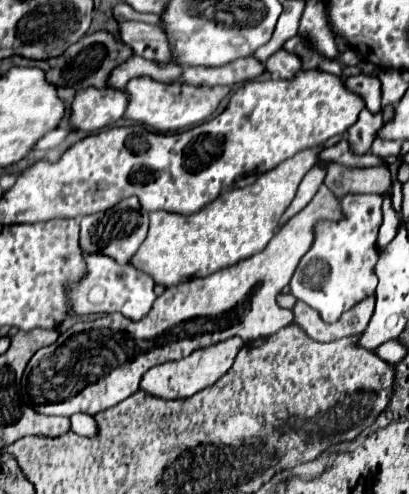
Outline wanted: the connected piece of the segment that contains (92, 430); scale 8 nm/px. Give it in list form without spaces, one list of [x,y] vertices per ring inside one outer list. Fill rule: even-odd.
[[[76,413],[70,418],[70,425],[76,434],[88,434],[84,438],[92,438],[97,434],[97,423],[91,415]]]

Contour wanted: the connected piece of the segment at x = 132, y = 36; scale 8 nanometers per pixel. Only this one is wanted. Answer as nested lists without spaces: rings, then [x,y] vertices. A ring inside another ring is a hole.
[[[126,20],[118,24],[118,32],[124,44],[130,46],[136,56],[168,62],[168,40],[164,40],[164,32],[160,32],[160,26]]]

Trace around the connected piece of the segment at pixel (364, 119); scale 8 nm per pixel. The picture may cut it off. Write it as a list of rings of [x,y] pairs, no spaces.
[[[366,108],[360,112],[356,124],[352,124],[348,128],[348,142],[352,152],[356,154],[366,154],[374,142],[374,138],[378,136],[380,128],[382,128],[382,114],[380,116],[372,116],[372,112],[368,112]]]

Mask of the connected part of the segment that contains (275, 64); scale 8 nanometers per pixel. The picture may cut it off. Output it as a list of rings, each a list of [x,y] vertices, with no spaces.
[[[280,50],[280,52],[276,52],[272,58],[268,58],[268,62],[266,62],[266,72],[276,74],[276,76],[288,80],[288,78],[292,78],[296,72],[300,72],[300,58],[298,58],[298,56],[292,56],[292,54],[284,52],[284,50]]]

